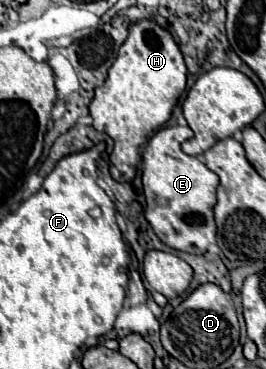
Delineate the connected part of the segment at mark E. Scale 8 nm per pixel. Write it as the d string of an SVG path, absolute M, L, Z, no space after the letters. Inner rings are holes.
M162 127L144 147L142 183L146 200L146 221L162 243L176 251L204 255L208 245L216 241L214 205L218 177L198 157L186 155L180 145L192 137L190 127Z

